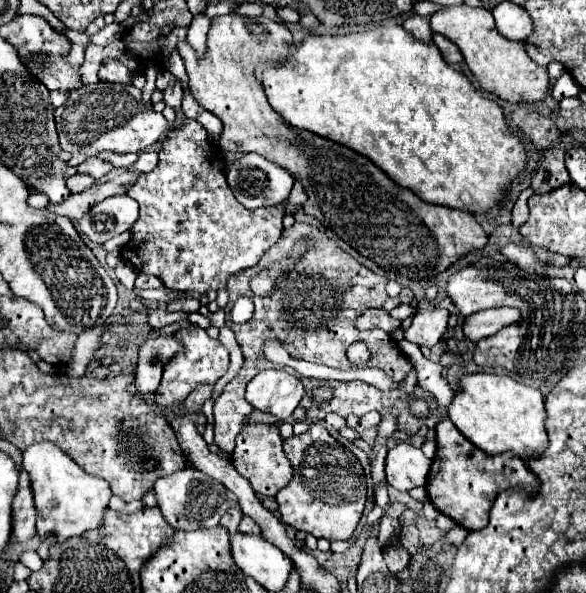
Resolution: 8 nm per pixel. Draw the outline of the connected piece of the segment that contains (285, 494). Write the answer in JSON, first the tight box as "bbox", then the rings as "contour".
{"bbox":[276,424,366,540],"contour":[[[310,424],[308,432],[284,440],[284,454],[292,464],[292,480],[276,494],[282,522],[316,538],[348,540],[364,510],[366,480],[358,458],[334,440],[322,424]]]}

